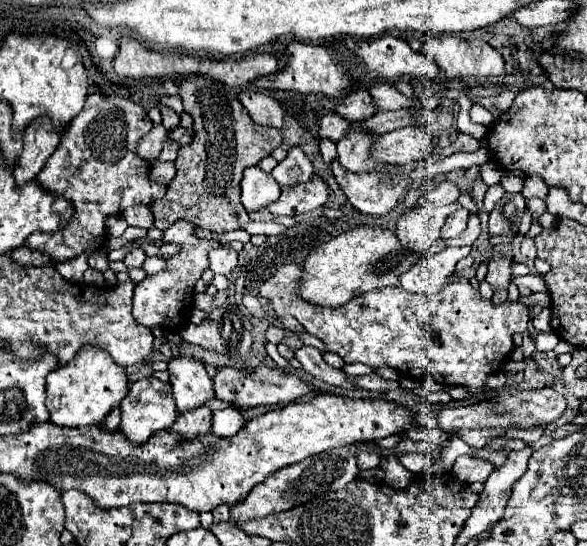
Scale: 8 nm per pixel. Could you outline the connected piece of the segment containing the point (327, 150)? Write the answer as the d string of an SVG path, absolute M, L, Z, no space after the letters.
M323 139L323 141L319 141L319 147L321 147L323 161L325 161L325 165L329 167L331 161L335 159L335 155L337 155L337 151L335 151L335 141L331 141L331 139Z

